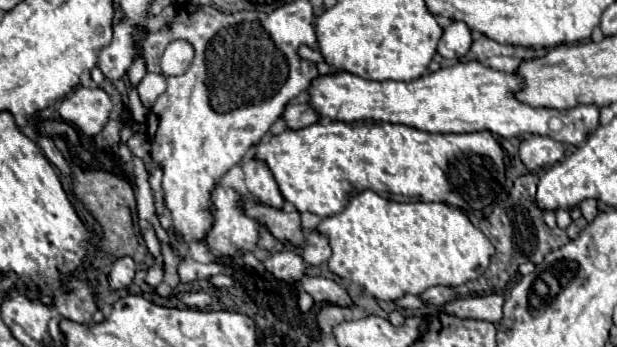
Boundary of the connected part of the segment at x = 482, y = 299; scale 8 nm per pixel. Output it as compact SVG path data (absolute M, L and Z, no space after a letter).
M497 294L489 296L467 296L467 298L455 298L447 302L441 310L449 312L453 316L461 318L475 318L475 320L487 320L487 322L499 322L503 312L503 298Z

